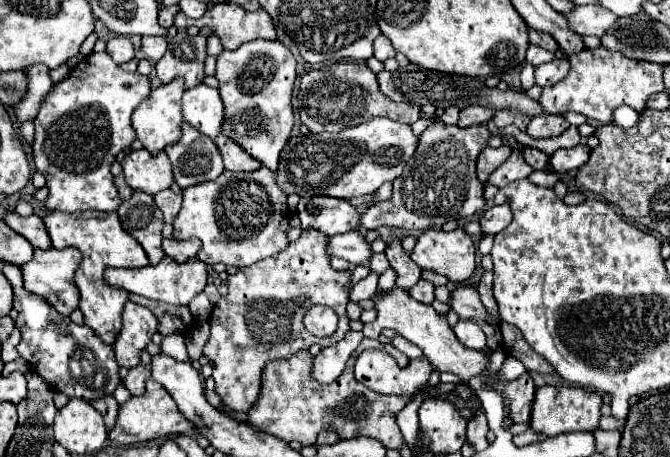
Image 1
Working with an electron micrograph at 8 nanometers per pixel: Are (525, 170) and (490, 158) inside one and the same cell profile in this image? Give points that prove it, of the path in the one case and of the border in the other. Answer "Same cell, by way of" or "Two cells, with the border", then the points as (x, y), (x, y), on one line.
Two cells, with the border (488, 182), (491, 173), (493, 173), (493, 171), (496, 171), (511, 156), (513, 146)

